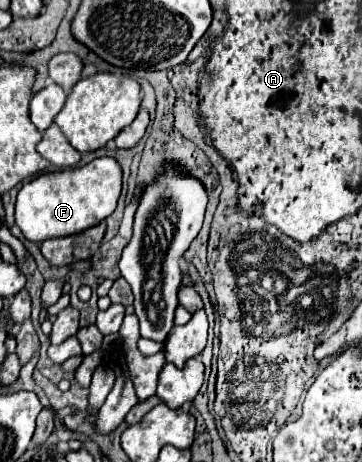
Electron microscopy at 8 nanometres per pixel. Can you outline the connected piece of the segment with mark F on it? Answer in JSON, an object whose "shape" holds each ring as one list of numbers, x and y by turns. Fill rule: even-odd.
{"shape":[[100,157,84,167,44,173,24,183,16,199,16,225,28,241,48,241,86,231,106,219,122,189,122,169,112,157]]}

